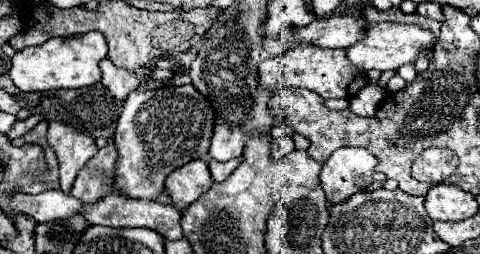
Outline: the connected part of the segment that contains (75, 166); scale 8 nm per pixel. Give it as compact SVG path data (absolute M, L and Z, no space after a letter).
M52 120L48 126L48 144L56 152L60 162L60 188L70 192L74 178L82 170L82 166L98 152L92 136L72 124Z

